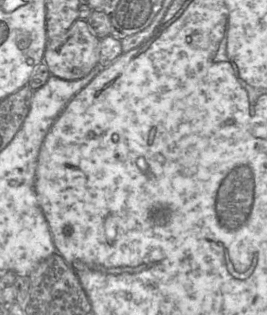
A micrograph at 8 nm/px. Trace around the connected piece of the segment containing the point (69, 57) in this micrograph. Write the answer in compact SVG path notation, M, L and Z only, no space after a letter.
M77 19L71 27L48 40L44 63L50 74L64 80L85 77L99 62L100 39L86 20Z

